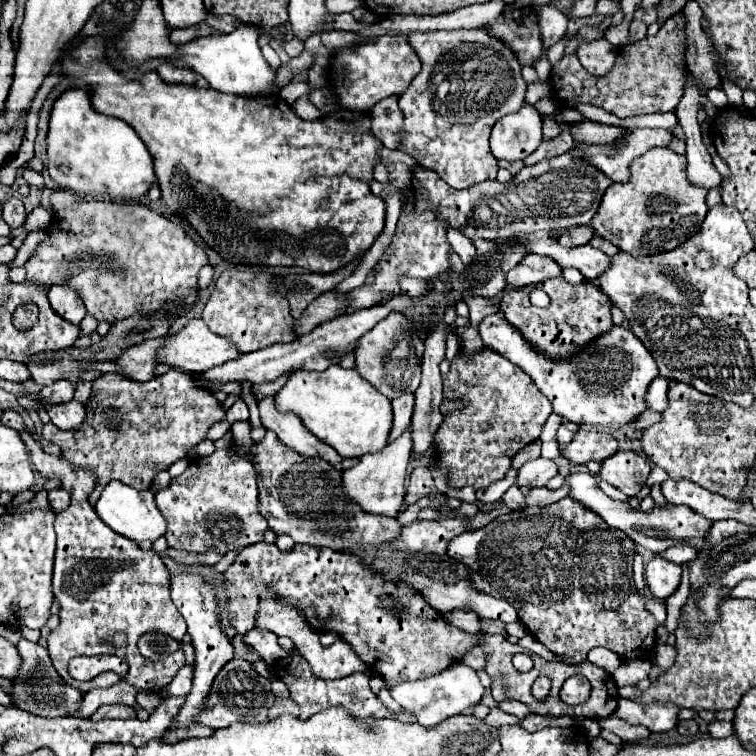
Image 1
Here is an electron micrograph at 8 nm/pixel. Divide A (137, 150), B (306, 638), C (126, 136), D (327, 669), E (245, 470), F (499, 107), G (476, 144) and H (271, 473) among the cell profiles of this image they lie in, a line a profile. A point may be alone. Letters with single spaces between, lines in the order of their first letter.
A C
B D
E
F G
H

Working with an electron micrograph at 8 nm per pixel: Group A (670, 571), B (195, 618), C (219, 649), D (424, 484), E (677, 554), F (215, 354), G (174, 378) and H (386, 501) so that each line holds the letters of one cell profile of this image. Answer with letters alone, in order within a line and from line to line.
A
B C
D
E
F
G
H

